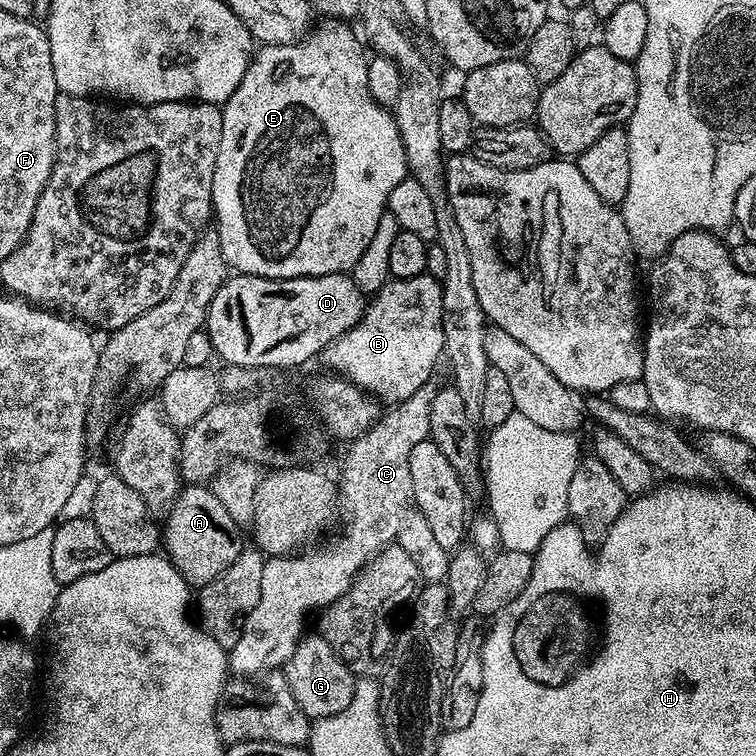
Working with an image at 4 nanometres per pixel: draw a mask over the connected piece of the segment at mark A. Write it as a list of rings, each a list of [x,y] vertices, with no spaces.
[[[202,484],[181,487],[163,520],[163,551],[178,574],[182,574],[184,581],[193,589],[199,590],[214,582],[214,578],[218,578],[218,574],[222,574],[222,570],[226,570],[226,566],[230,566],[230,562],[234,562],[234,558],[238,558],[242,551],[241,525],[236,524],[226,511],[226,506],[214,498],[211,487]]]

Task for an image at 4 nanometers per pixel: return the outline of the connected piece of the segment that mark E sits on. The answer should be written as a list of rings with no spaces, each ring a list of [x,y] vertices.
[[[324,18],[321,21],[317,28],[315,25],[304,39],[297,40],[294,44],[263,45],[253,55],[246,74],[242,74],[242,82],[238,82],[234,94],[230,94],[230,98],[222,105],[222,142],[218,146],[218,158],[214,166],[212,183],[214,231],[218,234],[218,242],[222,246],[222,258],[233,273],[242,276],[285,280],[299,276],[347,273],[356,265],[358,258],[362,258],[366,246],[370,246],[374,238],[374,230],[378,230],[378,222],[386,215],[390,192],[409,175],[406,150],[398,134],[396,117],[389,109],[374,102],[368,89],[369,57],[364,56],[365,45],[361,37],[357,33],[356,37],[348,29],[347,23],[335,18]]]

